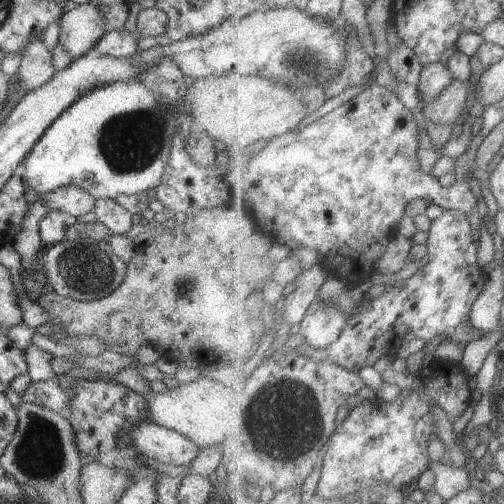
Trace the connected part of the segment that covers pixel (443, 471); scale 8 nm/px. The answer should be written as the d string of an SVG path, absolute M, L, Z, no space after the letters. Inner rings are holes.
M430 462L430 469L435 473L434 490L447 501L457 494L470 489L471 471L455 468L442 462Z

